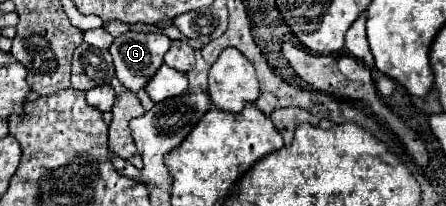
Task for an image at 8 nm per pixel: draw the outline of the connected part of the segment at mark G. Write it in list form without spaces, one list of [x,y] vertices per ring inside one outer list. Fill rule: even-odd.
[[[128,31],[116,37],[110,47],[110,55],[114,59],[118,81],[132,93],[144,89],[164,63],[168,47],[170,39],[162,33]]]

